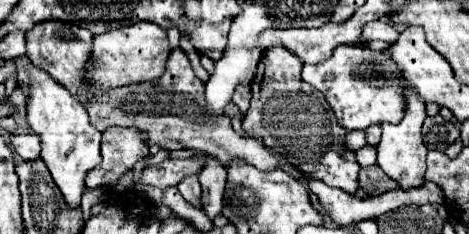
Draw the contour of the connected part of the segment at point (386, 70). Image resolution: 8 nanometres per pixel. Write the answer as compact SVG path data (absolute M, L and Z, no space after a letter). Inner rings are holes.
M341 45L331 59L317 65L303 65L301 79L321 91L331 105L339 125L345 131L367 131L371 125L399 123L407 109L405 89L399 75L403 71L385 51L373 51L365 45Z

